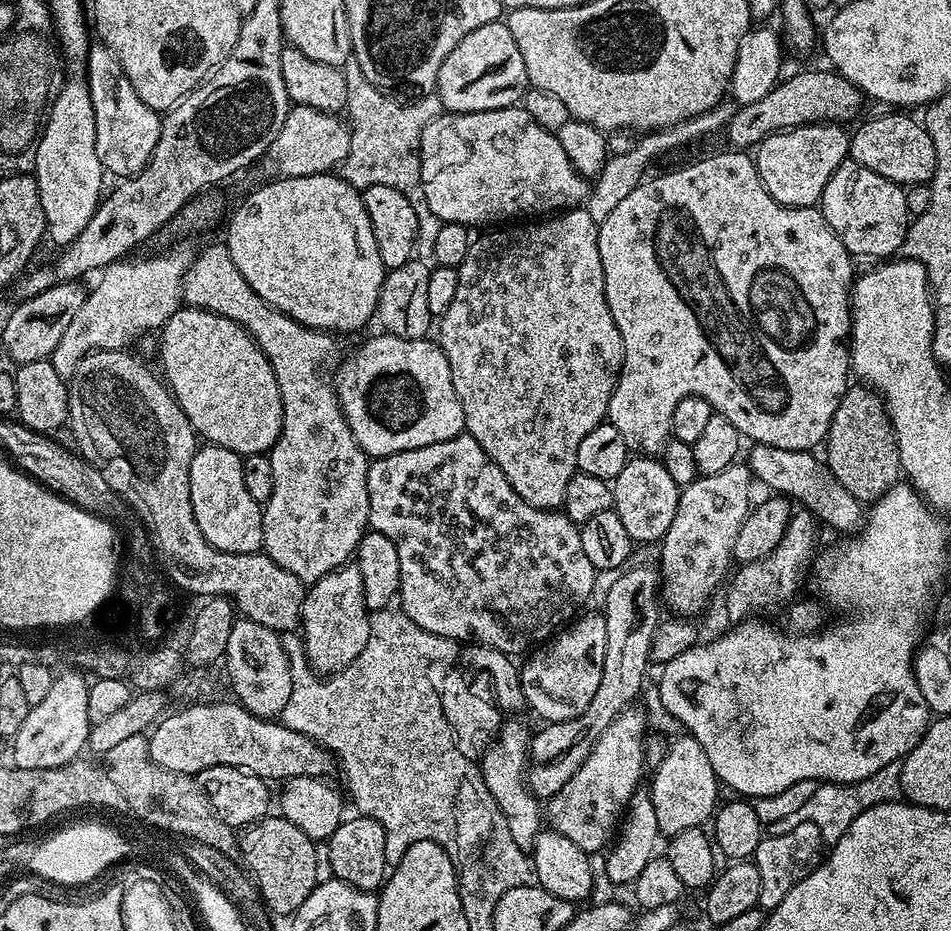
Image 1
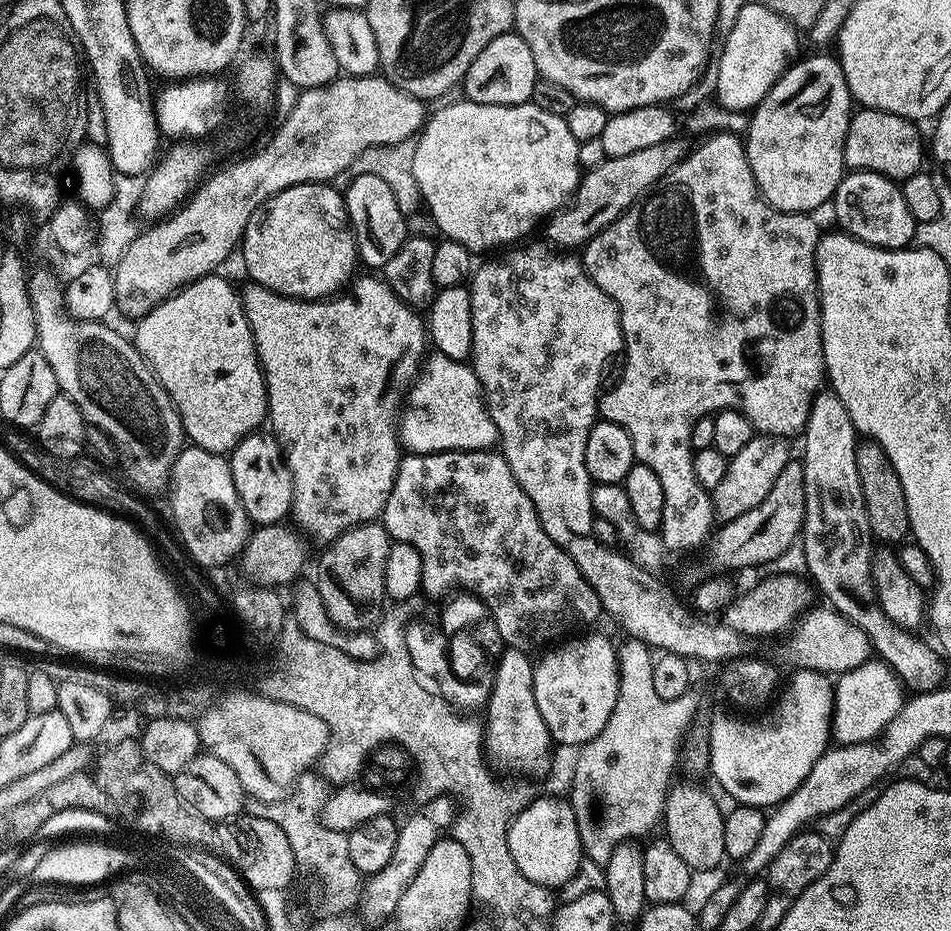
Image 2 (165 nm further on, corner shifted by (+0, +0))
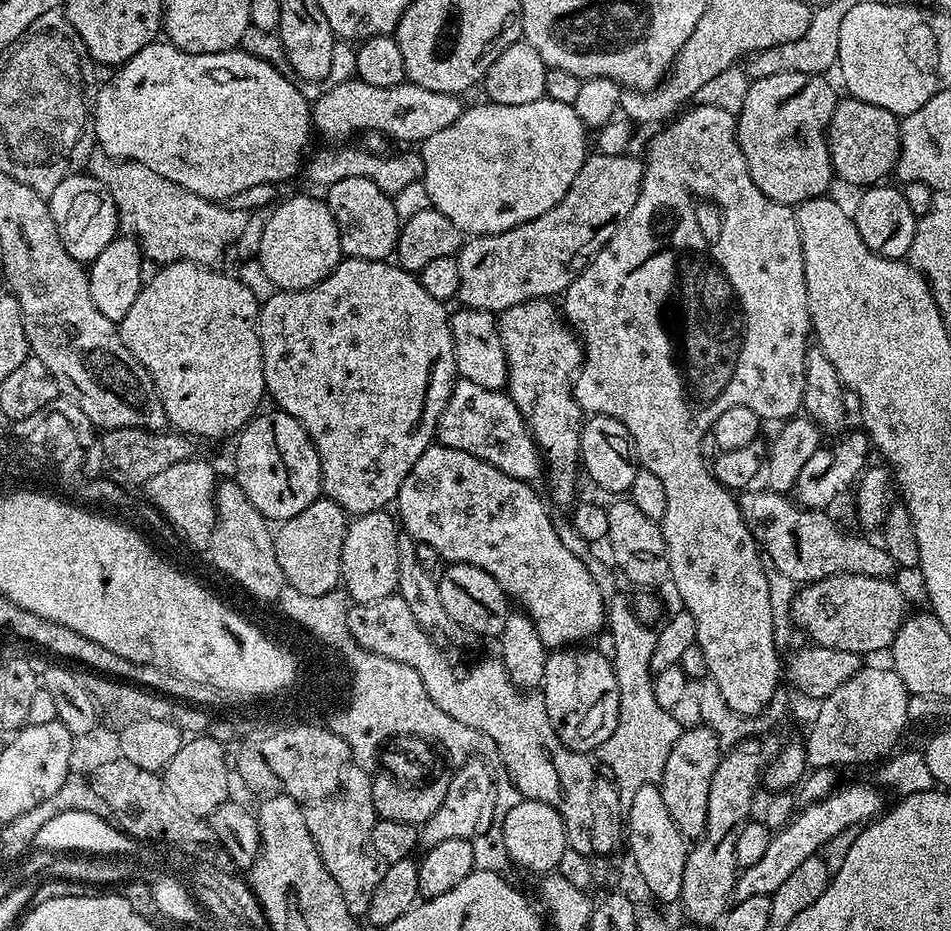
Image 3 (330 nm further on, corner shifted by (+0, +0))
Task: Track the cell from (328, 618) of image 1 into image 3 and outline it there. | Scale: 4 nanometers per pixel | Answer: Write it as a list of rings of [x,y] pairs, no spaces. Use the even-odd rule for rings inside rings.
[[[381,510],[362,514],[349,523],[346,538],[342,542],[340,578],[343,591],[356,604],[378,602],[378,598],[386,598],[396,592],[396,583],[398,582],[398,524],[391,511]]]

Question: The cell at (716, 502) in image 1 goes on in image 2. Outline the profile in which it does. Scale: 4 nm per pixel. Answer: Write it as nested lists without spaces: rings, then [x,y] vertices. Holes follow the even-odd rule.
[[[756,434],[739,454],[730,457],[726,474],[722,474],[722,480],[710,492],[712,511],[717,521],[733,520],[738,518],[738,514],[746,514],[746,510],[754,510],[754,506],[758,506],[758,502],[770,494],[774,478],[782,474],[782,466],[789,462],[788,444],[787,439],[779,436]]]

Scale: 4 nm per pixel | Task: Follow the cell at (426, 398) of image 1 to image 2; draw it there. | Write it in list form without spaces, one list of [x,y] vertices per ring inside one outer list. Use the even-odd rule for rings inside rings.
[[[439,354],[423,361],[412,389],[409,408],[398,420],[398,439],[412,454],[425,452],[483,452],[497,443],[496,427],[484,405],[484,393],[474,370],[465,361]]]

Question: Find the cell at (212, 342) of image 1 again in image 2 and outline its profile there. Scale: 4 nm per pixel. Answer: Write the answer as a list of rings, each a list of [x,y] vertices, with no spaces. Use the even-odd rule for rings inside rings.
[[[221,274],[203,276],[202,279],[187,284],[185,288],[180,289],[176,295],[171,296],[169,300],[164,300],[154,310],[150,310],[145,316],[139,317],[135,321],[136,336],[134,343],[140,355],[148,362],[148,367],[156,375],[156,381],[166,390],[166,394],[172,399],[172,404],[176,408],[176,413],[180,416],[180,421],[184,427],[185,437],[195,447],[202,450],[210,450],[221,454],[231,453],[232,449],[238,446],[246,437],[251,436],[265,423],[268,415],[268,391],[264,385],[264,372],[260,368],[260,360],[256,357],[256,343],[252,337],[250,326],[246,322],[246,314],[242,310],[239,291]]]

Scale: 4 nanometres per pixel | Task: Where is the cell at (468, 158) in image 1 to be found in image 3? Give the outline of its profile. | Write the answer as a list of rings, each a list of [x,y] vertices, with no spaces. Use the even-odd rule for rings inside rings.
[[[550,99],[526,102],[522,106],[506,106],[483,102],[465,107],[463,114],[446,130],[438,130],[423,141],[424,185],[428,203],[437,208],[458,230],[473,236],[493,236],[530,222],[546,210],[558,206],[570,190],[570,182],[578,178],[585,160],[590,155],[590,136],[582,118],[566,102]]]

